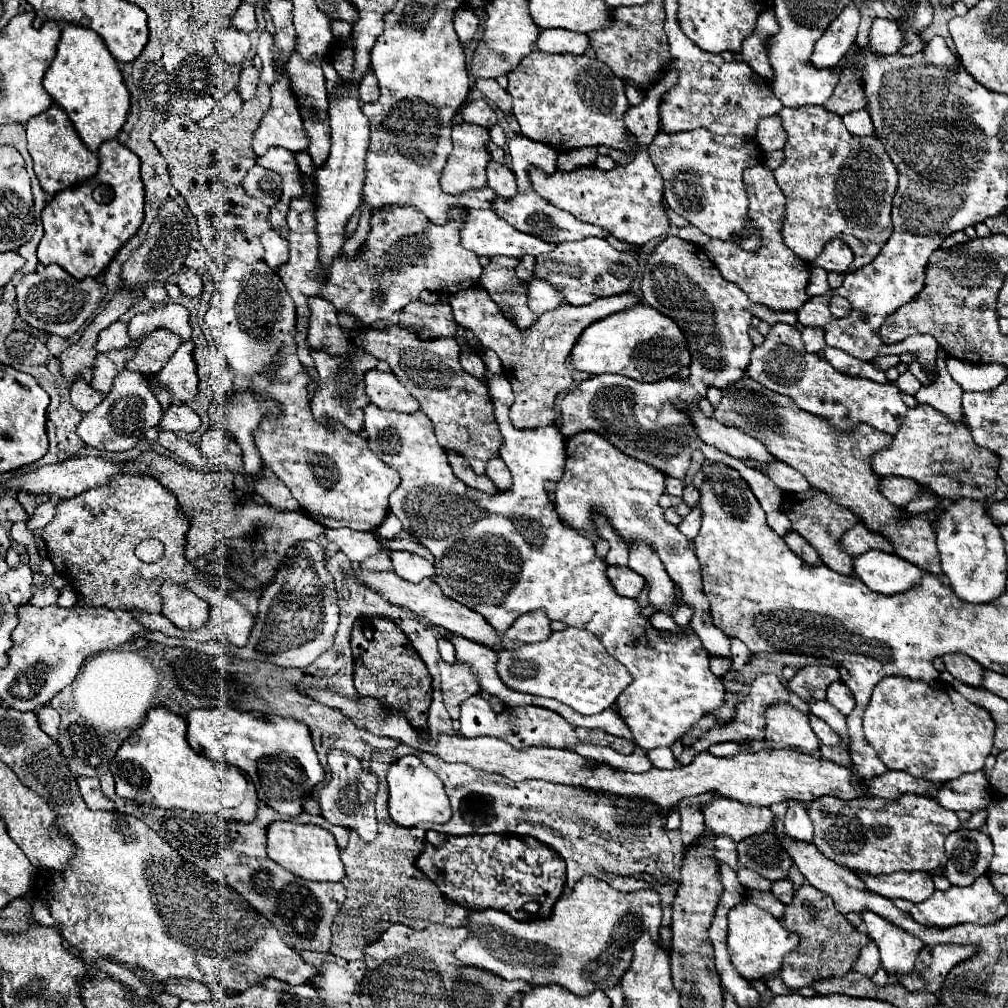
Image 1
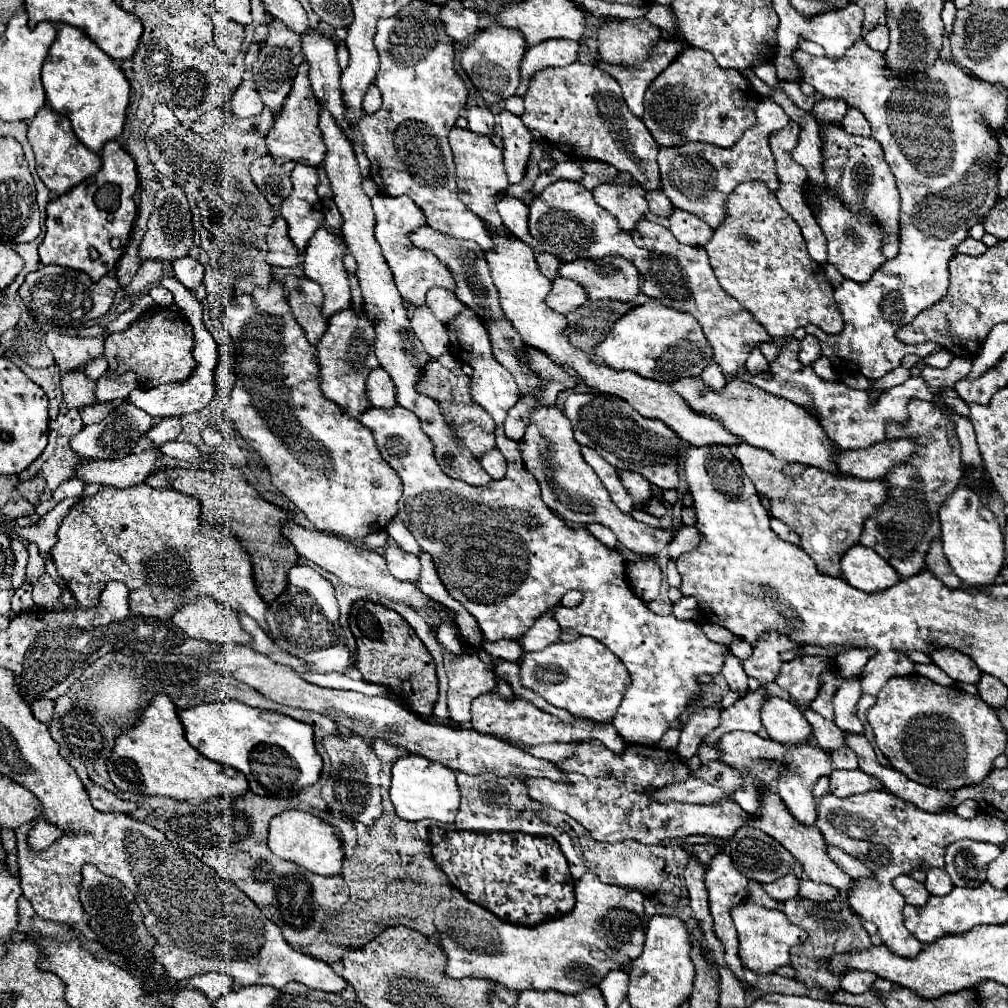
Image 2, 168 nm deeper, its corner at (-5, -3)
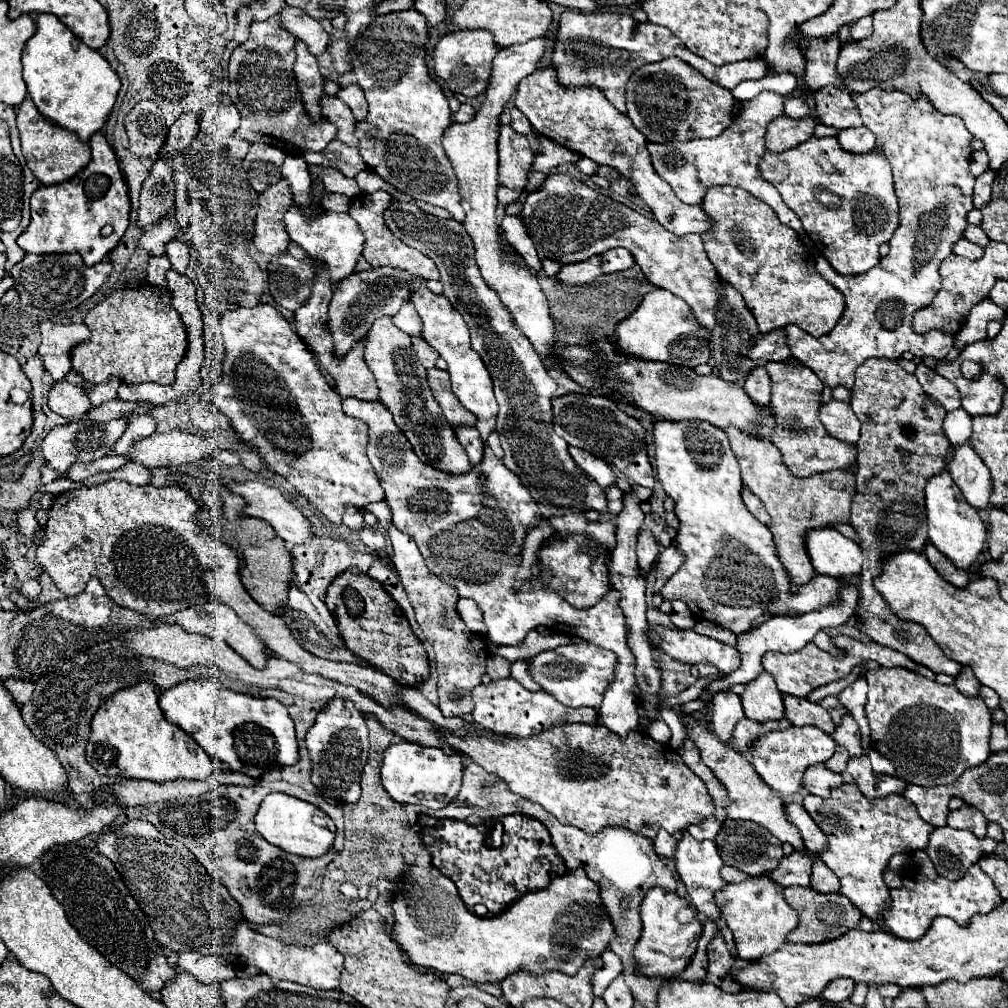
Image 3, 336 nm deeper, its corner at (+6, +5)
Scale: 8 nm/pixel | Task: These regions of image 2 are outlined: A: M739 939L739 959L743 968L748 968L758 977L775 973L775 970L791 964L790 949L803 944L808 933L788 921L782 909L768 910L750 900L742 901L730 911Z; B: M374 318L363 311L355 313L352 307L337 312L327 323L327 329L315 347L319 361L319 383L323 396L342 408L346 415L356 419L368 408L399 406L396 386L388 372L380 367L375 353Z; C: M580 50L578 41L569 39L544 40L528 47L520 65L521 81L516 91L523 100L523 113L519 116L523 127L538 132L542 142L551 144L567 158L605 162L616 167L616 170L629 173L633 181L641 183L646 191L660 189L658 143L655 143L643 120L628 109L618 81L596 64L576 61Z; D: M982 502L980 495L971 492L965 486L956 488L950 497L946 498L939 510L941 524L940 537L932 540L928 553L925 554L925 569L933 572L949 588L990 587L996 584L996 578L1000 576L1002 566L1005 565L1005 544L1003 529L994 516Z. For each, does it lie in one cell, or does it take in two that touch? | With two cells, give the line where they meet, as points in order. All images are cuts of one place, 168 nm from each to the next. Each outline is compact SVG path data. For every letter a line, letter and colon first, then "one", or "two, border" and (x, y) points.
A: one
B: two, border (380, 367), (374, 368), (365, 379), (366, 395), (371, 406)
C: two, border (576, 61), (563, 66), (543, 67), (536, 71), (529, 78), (527, 87), (521, 96)
D: two, border (939, 537), (943, 554), (950, 569), (964, 585)

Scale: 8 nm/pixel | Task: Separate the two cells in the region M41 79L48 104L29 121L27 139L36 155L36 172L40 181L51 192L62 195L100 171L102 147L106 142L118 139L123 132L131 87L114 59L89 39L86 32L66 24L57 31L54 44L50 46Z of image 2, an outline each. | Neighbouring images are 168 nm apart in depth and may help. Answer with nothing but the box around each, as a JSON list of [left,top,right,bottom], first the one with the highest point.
[[41,25,130,154],[27,104,101,195]]

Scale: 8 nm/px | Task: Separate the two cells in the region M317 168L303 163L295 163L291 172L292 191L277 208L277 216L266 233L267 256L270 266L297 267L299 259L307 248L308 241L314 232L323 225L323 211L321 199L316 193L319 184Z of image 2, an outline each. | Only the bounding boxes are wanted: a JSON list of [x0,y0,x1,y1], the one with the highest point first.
[[277,163,323,253],[266,216,301,267]]

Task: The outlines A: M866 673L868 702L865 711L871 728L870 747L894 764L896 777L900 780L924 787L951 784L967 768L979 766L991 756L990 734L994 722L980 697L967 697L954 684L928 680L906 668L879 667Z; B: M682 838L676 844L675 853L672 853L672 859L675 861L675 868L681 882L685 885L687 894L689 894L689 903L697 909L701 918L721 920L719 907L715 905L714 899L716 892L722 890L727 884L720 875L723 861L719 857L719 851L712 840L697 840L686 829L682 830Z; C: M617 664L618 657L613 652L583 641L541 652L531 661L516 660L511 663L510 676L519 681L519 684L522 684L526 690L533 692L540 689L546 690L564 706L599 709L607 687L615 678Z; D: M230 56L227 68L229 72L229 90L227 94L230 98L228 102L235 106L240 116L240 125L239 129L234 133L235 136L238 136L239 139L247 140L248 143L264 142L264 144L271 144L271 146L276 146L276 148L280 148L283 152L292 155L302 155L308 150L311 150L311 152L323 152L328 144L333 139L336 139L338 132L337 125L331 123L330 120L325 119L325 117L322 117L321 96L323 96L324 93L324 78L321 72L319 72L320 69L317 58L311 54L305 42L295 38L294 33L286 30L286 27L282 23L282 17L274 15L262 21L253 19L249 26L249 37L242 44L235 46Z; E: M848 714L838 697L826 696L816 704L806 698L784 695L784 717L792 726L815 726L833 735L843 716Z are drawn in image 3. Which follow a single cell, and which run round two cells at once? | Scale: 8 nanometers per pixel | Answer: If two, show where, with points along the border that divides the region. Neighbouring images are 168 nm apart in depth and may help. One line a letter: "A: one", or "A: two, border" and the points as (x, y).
A: one
B: one
C: two, border (529, 661), (529, 673), (540, 688)
D: two, border (297, 38), (293, 48), (293, 70), (298, 92), (306, 113), (313, 120), (322, 117)
E: two, border (818, 704), (830, 713), (835, 727)

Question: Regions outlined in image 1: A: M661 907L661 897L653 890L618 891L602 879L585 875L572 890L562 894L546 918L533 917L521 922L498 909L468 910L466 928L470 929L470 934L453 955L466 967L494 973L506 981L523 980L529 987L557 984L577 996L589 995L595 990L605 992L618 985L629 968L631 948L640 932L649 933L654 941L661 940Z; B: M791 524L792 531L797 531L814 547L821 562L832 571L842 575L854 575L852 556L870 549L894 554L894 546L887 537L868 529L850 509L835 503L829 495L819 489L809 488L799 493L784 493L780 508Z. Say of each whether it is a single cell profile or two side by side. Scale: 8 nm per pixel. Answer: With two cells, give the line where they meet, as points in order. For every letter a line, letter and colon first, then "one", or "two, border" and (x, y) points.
A: one
B: two, border (859, 522), (849, 528), (840, 538), (840, 545), (851, 556)

